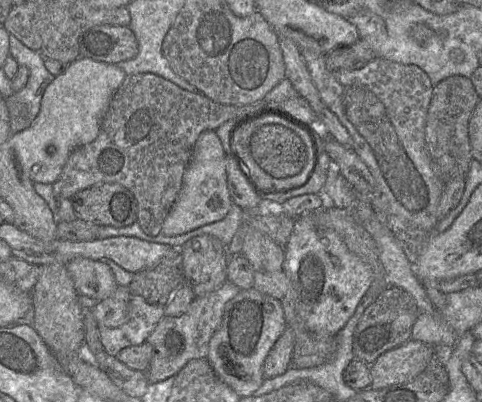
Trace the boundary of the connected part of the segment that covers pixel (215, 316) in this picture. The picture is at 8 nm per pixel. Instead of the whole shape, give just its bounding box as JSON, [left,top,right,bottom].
[146,280,240,383]

